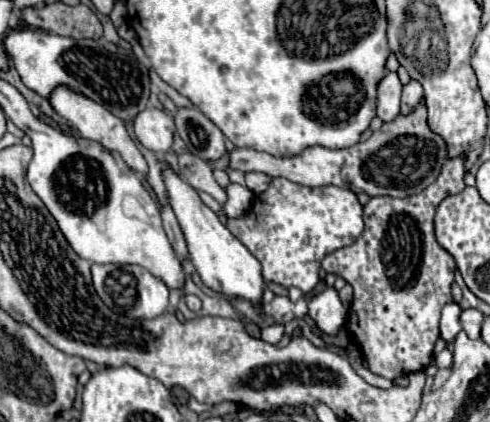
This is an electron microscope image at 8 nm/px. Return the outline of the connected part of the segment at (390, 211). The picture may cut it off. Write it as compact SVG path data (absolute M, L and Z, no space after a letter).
M452 158L444 164L438 180L420 194L406 198L370 198L364 206L364 232L360 234L360 238L352 246L340 248L322 260L322 268L326 272L344 278L354 288L354 300L348 312L346 326L356 344L360 346L360 352L366 356L370 372L378 376L392 380L396 376L418 372L424 370L432 358L434 342L440 338L440 312L444 304L452 300L450 286L456 272L454 258L438 244L434 236L434 212L446 196L454 196L462 192L462 188L466 188L464 162L460 158Z

